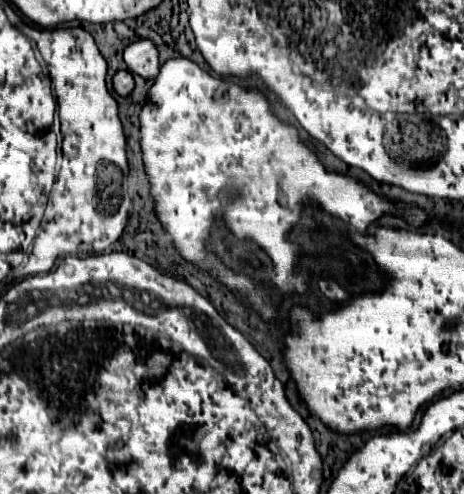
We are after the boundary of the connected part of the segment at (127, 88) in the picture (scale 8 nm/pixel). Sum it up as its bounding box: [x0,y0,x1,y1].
[112,70,134,96]

